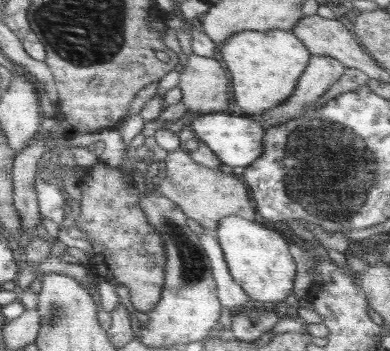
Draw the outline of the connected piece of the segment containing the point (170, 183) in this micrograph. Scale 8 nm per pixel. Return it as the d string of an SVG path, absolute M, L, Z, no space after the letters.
M184 148L169 152L162 166L167 170L167 176L161 180L157 188L169 200L180 205L187 217L199 222L203 229L210 228L213 232L221 219L231 215L245 217L247 220L255 218L255 208L249 200L249 192L235 175L224 174L219 169L197 164Z

